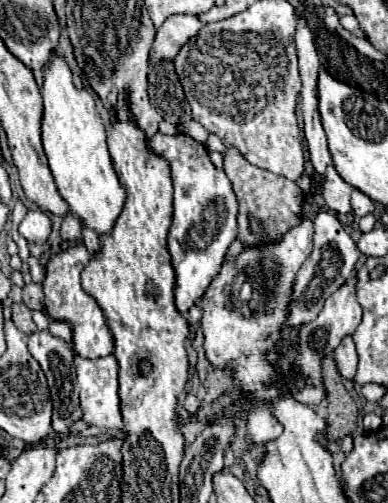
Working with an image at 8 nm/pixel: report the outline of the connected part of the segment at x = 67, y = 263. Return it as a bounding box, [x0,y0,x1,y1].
[43,243,115,359]

